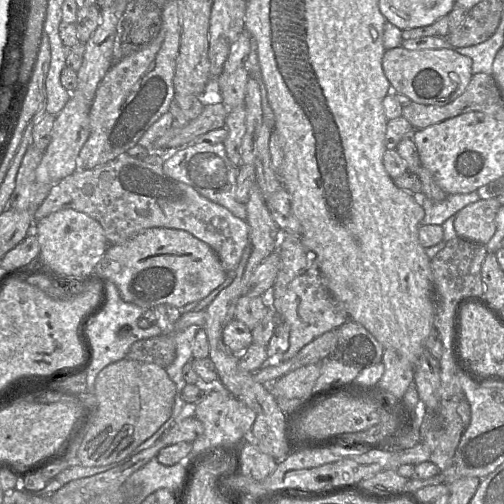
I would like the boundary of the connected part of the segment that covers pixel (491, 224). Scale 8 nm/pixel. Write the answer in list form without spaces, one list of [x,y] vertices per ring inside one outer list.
[[[496,198],[479,199],[455,214],[457,236],[486,245],[496,231],[495,217],[501,204]]]

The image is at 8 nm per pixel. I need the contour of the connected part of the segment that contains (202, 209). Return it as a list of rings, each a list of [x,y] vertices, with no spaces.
[[[124,153],[97,168],[77,169],[72,175],[52,185],[47,197],[34,213],[34,225],[55,212],[74,210],[98,221],[110,244],[122,244],[139,232],[150,228],[184,230],[209,245],[227,273],[235,271],[248,243],[248,223],[234,216],[225,207],[203,197],[191,186],[168,177],[162,166],[146,163]]]

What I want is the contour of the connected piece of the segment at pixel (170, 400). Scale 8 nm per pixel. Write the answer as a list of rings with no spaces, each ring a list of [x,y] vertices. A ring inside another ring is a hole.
[[[124,358],[101,370],[96,378],[95,396],[98,401],[97,411],[95,416],[92,415],[92,422],[83,435],[76,461],[74,461],[85,467],[121,462],[150,438],[170,418],[176,396],[176,386],[165,368],[154,363]]]

